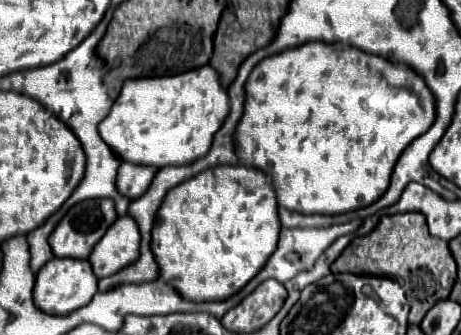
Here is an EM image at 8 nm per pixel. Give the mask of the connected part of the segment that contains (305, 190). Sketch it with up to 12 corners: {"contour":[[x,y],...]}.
{"contour":[[345,43],[259,61],[233,141],[277,203],[375,203],[435,119]]}

